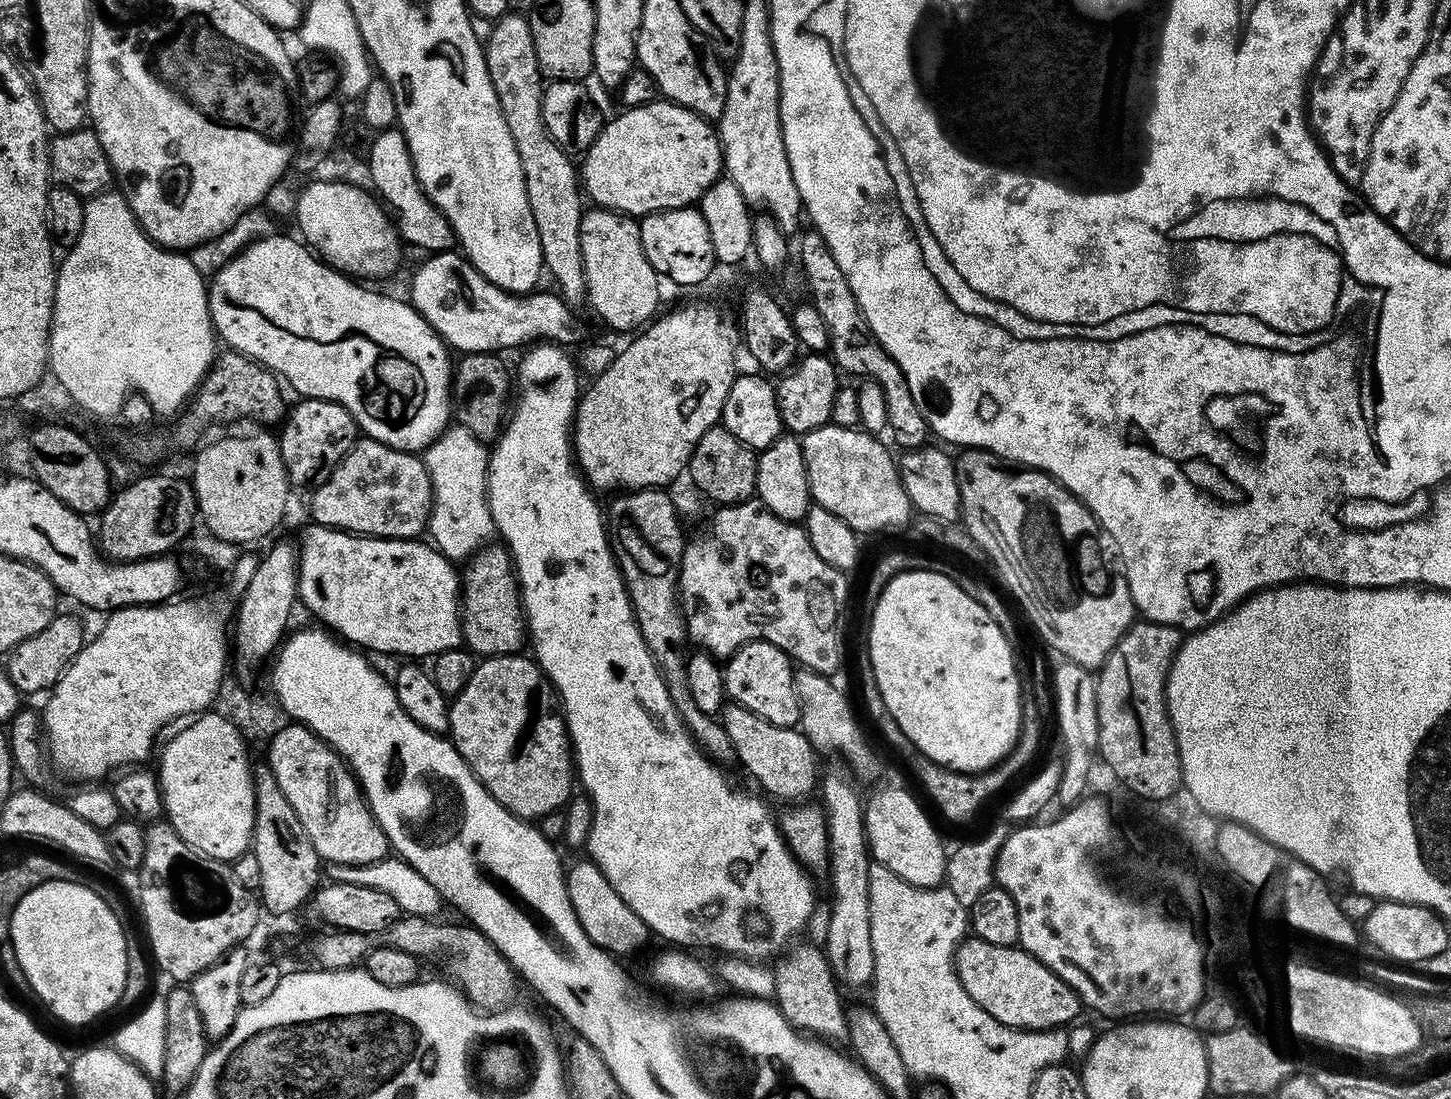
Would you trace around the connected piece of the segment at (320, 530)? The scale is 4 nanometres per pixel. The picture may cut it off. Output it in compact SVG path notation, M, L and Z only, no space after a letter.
M309 523L309 528L300 536L298 543L298 571L296 573L296 591L299 603L305 604L325 629L331 630L337 637L343 638L349 645L360 650L372 652L393 652L396 656L428 656L435 658L438 653L457 647L462 640L462 580L458 568L443 552L423 539L383 540L381 536L358 536L354 532L342 532L339 528L327 528L324 524Z

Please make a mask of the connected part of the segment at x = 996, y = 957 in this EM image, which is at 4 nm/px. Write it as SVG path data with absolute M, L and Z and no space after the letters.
M965 938L956 950L954 963L966 994L970 994L970 998L974 998L974 1002L978 1002L978 1006L990 1014L990 1018L1011 1028L1034 1032L1056 1030L1071 1025L1071 1020L1082 1009L1082 1001L1076 992L1019 946L1007 948Z

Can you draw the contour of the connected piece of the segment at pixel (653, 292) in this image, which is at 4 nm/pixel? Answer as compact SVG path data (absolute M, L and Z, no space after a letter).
M592 206L580 217L580 241L582 242L582 266L584 267L584 286L586 289L586 304L589 304L610 327L616 332L628 332L631 328L639 329L641 326L647 325L649 321L657 315L656 307L660 304L660 288L656 285L658 281L658 273L650 266L650 262L646 258L646 254L642 250L642 238L640 237L640 225L631 216L624 215L623 212L613 212L610 208L602 208Z

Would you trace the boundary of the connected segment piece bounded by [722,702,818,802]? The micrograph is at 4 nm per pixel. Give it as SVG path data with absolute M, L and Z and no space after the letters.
M735 702L725 703L722 723L736 751L736 760L766 791L784 802L796 802L818 784L816 757L818 752L800 730L783 728L766 722L758 714Z

